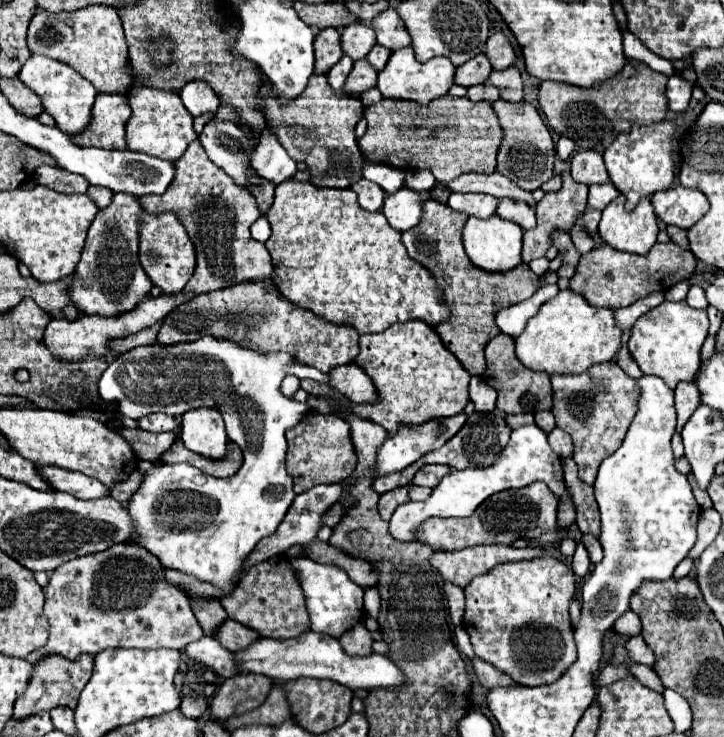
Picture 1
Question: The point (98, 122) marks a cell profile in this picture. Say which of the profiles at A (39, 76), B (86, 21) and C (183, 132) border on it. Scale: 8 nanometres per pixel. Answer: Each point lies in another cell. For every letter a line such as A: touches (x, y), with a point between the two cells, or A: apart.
A: touches (91, 118)
B: touches (111, 93)
C: touches (127, 120)

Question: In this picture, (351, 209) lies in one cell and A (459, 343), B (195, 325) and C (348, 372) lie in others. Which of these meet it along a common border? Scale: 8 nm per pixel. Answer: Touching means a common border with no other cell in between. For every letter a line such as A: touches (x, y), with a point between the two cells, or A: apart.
A: touches (432, 276)
B: touches (312, 311)
C: apart

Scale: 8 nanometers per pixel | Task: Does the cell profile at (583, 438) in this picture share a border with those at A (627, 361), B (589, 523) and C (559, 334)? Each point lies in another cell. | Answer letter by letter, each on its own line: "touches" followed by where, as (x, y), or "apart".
A: touches (624, 372)
B: touches (578, 472)
C: touches (583, 372)

